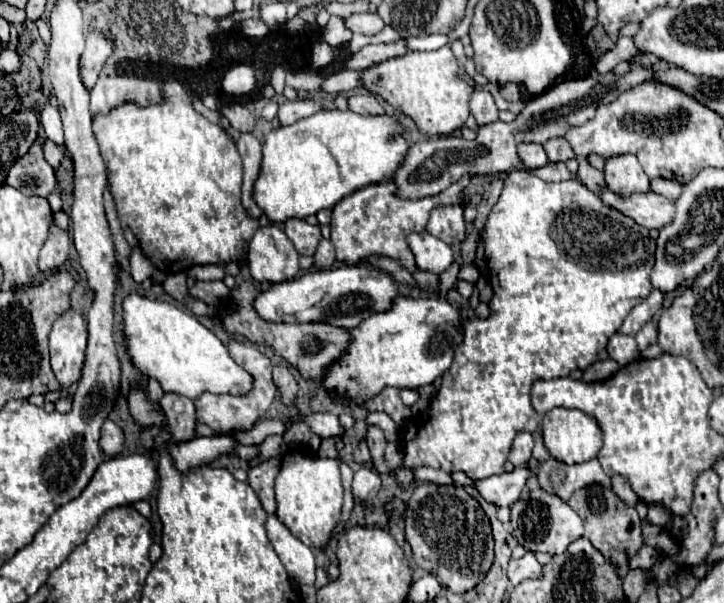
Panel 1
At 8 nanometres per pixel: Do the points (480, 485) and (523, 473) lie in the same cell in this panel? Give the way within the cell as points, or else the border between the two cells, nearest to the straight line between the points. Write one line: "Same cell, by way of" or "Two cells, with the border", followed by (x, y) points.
Same cell, by way of (501, 483)

